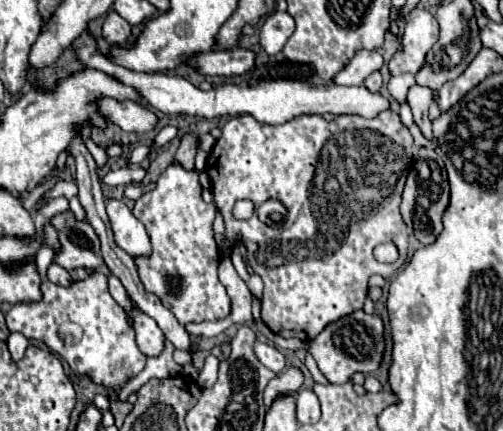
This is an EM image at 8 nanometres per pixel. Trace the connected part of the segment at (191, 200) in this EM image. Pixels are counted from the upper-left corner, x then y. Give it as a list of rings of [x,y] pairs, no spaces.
[[[169,165],[159,175],[157,187],[135,201],[133,215],[145,225],[153,247],[151,255],[135,257],[139,279],[145,289],[157,295],[181,325],[189,321],[225,319],[229,315],[229,295],[217,279],[219,249],[211,229],[215,205],[203,201],[197,173],[181,165]]]

